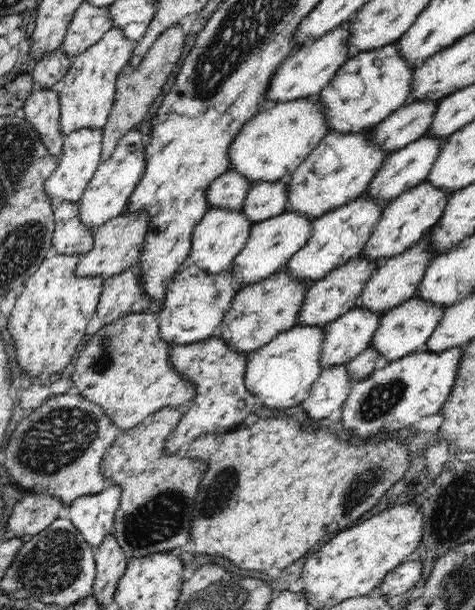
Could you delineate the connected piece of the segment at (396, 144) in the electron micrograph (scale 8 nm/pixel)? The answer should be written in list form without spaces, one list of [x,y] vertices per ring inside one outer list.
[[[429,98],[410,100],[371,130],[373,142],[393,153],[423,137],[429,132],[438,103]]]

